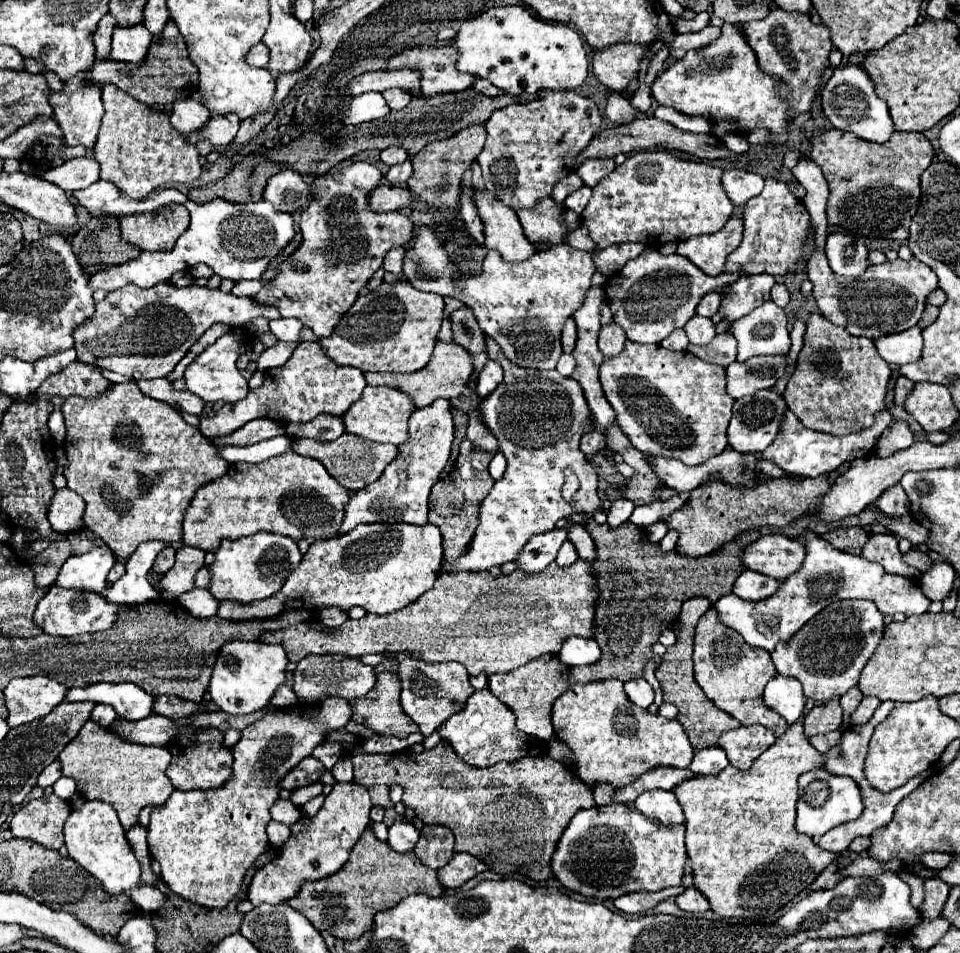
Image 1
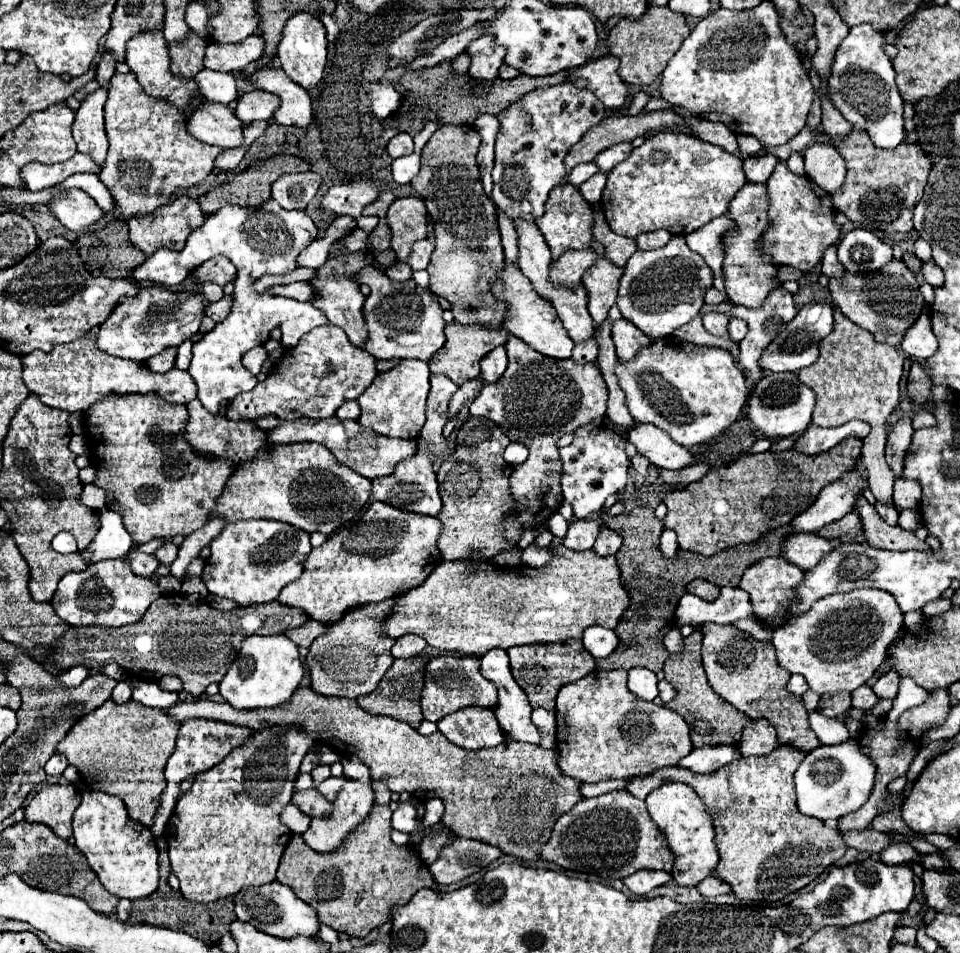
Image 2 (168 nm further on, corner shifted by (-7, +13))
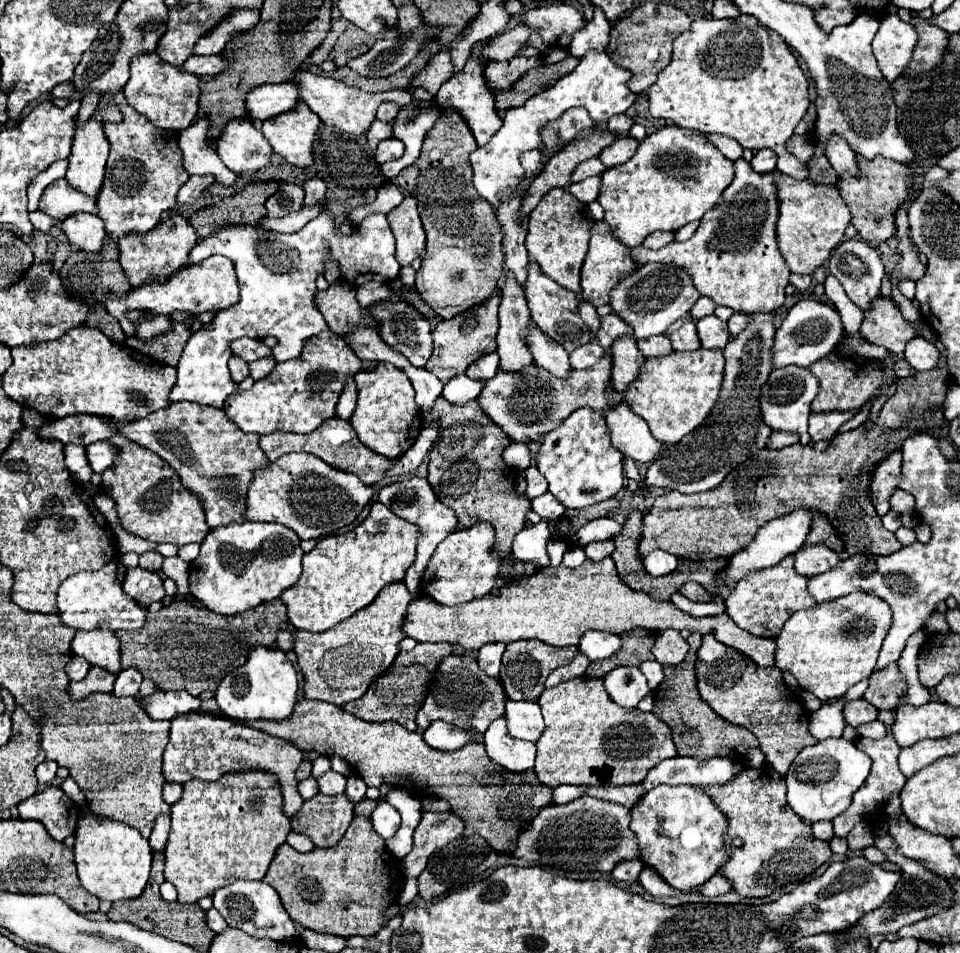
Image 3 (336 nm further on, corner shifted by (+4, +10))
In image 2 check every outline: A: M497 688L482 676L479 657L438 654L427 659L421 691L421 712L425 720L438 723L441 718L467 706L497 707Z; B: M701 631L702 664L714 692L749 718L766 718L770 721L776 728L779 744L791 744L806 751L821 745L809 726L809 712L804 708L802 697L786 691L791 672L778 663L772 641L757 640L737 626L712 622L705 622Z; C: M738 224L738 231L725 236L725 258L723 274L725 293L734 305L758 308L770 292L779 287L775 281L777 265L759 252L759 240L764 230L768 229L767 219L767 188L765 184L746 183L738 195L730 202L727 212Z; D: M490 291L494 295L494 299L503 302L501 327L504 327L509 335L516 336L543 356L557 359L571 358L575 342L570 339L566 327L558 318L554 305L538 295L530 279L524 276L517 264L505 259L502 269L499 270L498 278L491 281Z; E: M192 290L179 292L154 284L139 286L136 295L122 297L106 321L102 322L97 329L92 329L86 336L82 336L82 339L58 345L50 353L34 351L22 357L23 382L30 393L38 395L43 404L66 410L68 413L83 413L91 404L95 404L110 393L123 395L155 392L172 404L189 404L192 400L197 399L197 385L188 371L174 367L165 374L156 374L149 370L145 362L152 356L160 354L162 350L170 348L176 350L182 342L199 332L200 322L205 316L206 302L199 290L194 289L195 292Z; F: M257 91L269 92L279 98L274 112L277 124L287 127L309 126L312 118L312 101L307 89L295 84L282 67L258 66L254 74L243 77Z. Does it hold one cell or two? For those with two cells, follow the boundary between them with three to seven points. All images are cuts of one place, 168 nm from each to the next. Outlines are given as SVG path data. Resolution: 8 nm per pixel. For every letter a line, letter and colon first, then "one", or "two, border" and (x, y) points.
A: one
B: one
C: one
D: one
E: two, border (97, 329), (95, 344), (103, 351), (132, 359), (135, 362), (144, 363)
F: one

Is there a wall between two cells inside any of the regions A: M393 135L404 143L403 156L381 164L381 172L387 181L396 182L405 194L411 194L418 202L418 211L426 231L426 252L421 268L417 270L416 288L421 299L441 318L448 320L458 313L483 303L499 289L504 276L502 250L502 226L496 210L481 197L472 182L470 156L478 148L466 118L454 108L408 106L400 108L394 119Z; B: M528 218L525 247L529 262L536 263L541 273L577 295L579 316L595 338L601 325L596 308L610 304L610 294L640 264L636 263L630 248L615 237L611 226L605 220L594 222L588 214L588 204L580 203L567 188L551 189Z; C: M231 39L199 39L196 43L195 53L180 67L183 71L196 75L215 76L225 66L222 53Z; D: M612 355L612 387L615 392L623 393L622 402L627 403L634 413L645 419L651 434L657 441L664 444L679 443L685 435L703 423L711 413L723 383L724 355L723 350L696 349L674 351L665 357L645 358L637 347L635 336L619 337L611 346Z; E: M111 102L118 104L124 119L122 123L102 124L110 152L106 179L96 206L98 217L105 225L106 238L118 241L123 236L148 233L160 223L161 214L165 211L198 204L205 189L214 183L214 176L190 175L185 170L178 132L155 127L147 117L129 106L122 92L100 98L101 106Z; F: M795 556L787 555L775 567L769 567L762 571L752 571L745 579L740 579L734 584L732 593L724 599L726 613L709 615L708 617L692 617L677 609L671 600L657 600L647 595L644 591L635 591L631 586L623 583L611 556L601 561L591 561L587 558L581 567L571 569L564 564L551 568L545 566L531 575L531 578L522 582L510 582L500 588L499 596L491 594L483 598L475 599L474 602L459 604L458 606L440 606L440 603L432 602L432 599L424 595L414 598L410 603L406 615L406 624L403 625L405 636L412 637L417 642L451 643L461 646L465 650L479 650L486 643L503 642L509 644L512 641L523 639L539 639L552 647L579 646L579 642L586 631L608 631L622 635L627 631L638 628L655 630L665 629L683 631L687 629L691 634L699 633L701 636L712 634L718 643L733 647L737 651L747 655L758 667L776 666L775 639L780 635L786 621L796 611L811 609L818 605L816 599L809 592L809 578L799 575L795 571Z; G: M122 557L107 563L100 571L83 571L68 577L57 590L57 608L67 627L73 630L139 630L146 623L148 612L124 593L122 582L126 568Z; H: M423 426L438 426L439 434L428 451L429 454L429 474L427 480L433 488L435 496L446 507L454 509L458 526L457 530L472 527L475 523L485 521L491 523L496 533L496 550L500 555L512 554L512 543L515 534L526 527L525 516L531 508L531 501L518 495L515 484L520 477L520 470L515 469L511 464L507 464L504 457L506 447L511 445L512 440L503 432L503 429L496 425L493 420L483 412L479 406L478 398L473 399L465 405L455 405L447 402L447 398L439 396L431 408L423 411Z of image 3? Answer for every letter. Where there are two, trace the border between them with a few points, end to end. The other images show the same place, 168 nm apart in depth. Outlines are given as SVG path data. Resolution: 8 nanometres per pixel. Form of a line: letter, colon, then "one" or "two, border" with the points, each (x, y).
A: two, border (439, 107), (438, 116), (424, 134), (418, 156), (392, 180)
B: two, border (594, 222), (589, 229), (588, 248), (580, 268), (579, 284), (582, 296), (596, 307)
C: two, border (195, 53), (200, 55), (221, 54)
D: two, border (646, 358), (641, 367), (641, 374), (624, 393)
E: two, border (190, 175), (178, 188), (175, 196), (176, 208)
F: two, border (726, 611), (726, 614), (739, 627), (750, 634), (774, 639)
G: one
H: one

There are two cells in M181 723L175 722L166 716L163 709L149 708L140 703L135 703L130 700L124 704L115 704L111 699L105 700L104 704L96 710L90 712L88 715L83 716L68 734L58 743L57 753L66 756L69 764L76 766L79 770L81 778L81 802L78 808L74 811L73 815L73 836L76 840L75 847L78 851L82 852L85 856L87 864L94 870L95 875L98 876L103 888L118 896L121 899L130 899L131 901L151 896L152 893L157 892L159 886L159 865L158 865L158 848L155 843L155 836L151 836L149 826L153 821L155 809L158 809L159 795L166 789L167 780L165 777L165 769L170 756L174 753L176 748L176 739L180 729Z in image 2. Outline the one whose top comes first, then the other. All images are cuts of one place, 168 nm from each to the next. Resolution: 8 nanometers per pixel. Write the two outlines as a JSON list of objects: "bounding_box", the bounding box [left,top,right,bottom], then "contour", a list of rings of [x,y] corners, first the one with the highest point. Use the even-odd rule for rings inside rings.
[{"bounding_box":[57,699,181,827],"contour":[[[108,699],[102,706],[83,716],[68,731],[68,734],[58,743],[57,753],[66,756],[69,764],[78,768],[82,788],[118,796],[126,805],[130,819],[149,827],[153,821],[155,809],[158,809],[159,795],[166,789],[166,764],[176,748],[180,726],[181,723],[166,716],[163,709],[149,708],[132,700],[124,704],[115,704]]]},{"bounding_box":[73,789,159,901],"contour":[[[82,789],[80,805],[73,815],[73,836],[76,840],[76,849],[82,852],[87,864],[90,864],[90,868],[98,876],[103,888],[110,894],[121,899],[134,901],[157,892],[159,886],[159,853],[155,836],[151,836],[149,827],[130,819],[126,805],[123,804],[121,798],[113,796],[113,794],[106,794],[106,792]]]}]

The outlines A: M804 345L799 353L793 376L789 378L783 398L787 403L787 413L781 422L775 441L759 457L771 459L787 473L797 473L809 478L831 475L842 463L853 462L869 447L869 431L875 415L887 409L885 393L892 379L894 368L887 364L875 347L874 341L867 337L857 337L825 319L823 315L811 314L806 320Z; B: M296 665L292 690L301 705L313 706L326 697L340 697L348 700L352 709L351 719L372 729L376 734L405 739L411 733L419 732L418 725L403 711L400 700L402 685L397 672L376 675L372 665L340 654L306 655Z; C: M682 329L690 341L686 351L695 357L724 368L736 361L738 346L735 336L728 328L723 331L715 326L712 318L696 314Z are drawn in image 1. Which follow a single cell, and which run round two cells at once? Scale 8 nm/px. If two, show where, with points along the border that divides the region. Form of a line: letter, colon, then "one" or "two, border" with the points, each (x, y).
A: two, border (788, 410), (807, 428), (813, 430), (821, 430), (835, 435), (862, 431)
B: two, border (377, 675), (374, 684), (363, 696), (354, 698), (349, 702)
C: two, border (719, 328), (713, 338), (706, 344), (690, 344)

